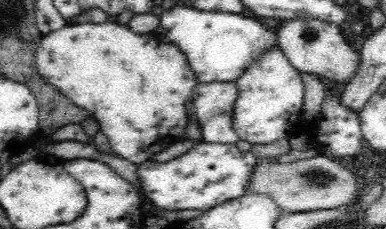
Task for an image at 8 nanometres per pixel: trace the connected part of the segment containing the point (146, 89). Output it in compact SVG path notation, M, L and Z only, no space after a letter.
M70 22L68 26L42 38L40 46L36 48L36 66L44 80L54 84L70 102L88 110L92 118L98 120L100 132L108 136L116 156L134 164L142 164L170 144L184 140L184 128L188 126L190 118L186 102L192 100L198 80L184 52L172 44L160 42L154 34L136 34L128 26L120 26L118 22Z

